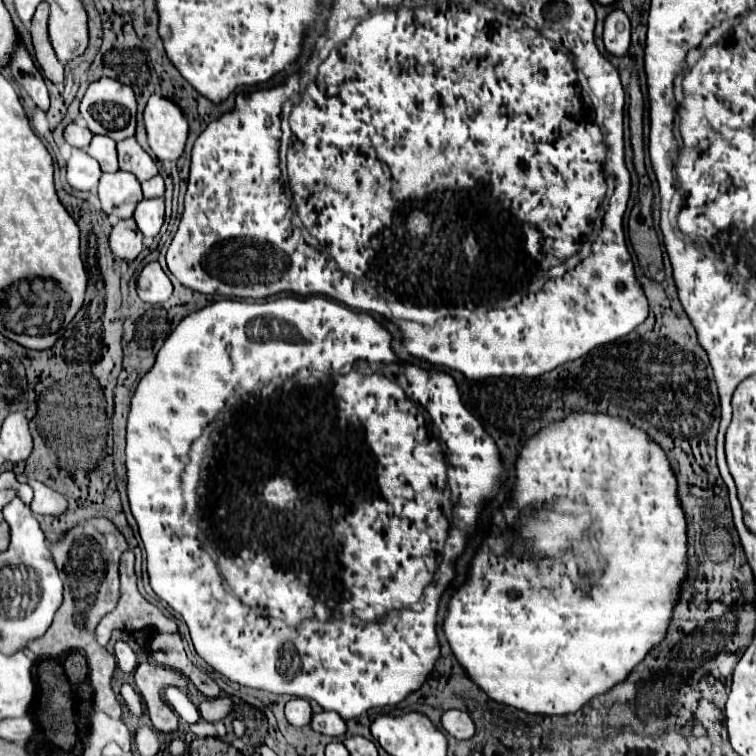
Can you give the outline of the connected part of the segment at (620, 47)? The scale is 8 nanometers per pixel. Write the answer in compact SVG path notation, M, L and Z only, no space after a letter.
M614 10L604 22L604 48L612 56L626 56L630 50L630 20L622 10Z

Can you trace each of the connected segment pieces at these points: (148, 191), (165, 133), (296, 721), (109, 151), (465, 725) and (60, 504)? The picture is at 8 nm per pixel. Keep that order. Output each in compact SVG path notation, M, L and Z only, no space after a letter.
M154 176L146 182L142 182L144 198L162 198L164 196L164 180L162 176Z
M152 94L144 108L144 128L158 160L178 160L182 156L188 122L172 100L162 94Z
M292 698L286 704L286 720L292 726L296 726L296 728L306 726L306 724L310 724L310 718L312 718L312 710L310 710L308 700L304 700L304 698Z
M94 136L86 152L98 160L102 172L114 172L118 170L118 158L116 158L116 142L106 136Z
M446 710L442 714L442 728L456 740L468 740L474 736L474 722L462 710Z
M18 474L18 480L30 484L32 490L34 490L34 498L32 498L32 504L30 504L30 508L32 508L34 514L58 516L58 514L62 514L66 510L66 498L62 494L58 494L52 488L44 486L42 482L32 480L28 476L22 476L22 474Z

